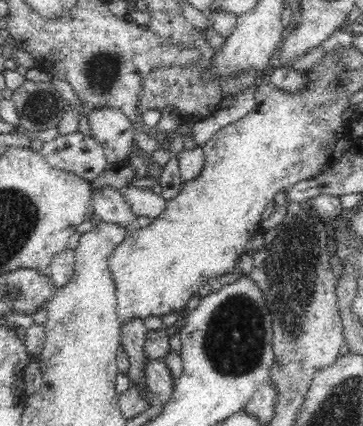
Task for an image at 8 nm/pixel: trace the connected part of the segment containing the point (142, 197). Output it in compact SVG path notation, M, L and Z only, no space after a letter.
M127 184L120 191L137 217L156 219L166 210L167 201L152 192L151 188L142 189Z

